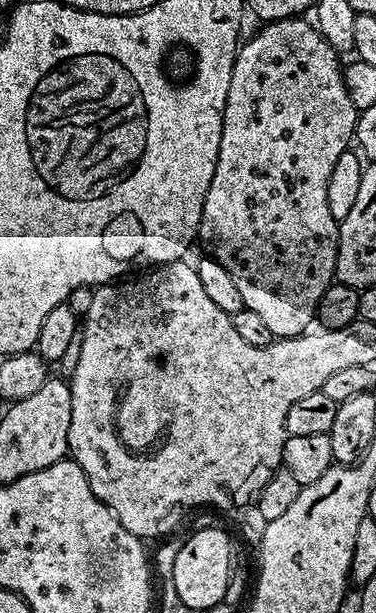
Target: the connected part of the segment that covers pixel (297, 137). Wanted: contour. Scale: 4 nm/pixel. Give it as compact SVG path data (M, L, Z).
M293 17L278 19L274 23L264 23L261 31L253 39L245 38L239 44L234 61L234 69L230 77L230 93L226 97L222 137L218 149L218 161L214 169L214 177L210 181L210 189L206 193L206 201L202 205L202 221L200 222L199 242L209 256L234 277L234 285L238 285L238 293L242 293L244 306L249 307L270 329L276 339L293 339L295 335L303 335L318 315L320 298L333 286L336 273L336 246L338 245L338 221L330 213L330 205L326 205L326 185L330 181L330 173L334 173L334 164L343 151L349 150L356 133L357 109L354 101L350 101L350 93L344 84L342 63L338 60L338 52L320 36L307 18Z

